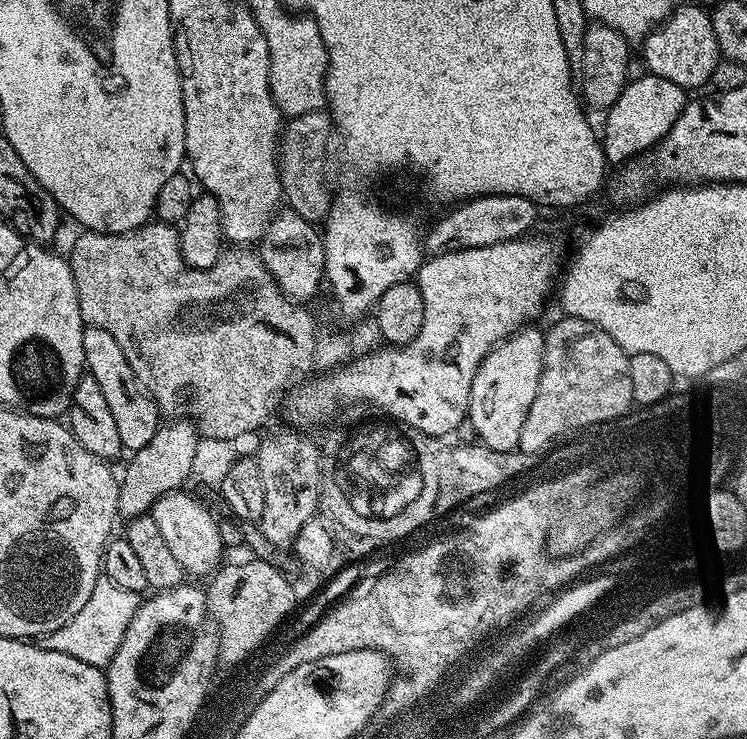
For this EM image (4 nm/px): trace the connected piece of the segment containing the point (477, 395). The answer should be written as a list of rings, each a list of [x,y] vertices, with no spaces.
[[[525,326],[497,344],[476,371],[467,419],[472,421],[479,443],[490,450],[511,452],[519,449],[522,422],[526,422],[534,394],[538,394],[545,333],[532,327],[536,326]]]

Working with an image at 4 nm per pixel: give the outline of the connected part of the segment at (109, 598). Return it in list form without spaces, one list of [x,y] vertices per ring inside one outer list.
[[[101,578],[96,581],[94,590],[90,590],[86,606],[82,606],[82,610],[78,610],[78,614],[74,614],[74,618],[70,618],[66,626],[58,626],[58,630],[39,637],[39,647],[58,654],[70,654],[70,658],[78,658],[78,662],[107,669],[114,654],[118,654],[118,646],[122,646],[122,638],[126,638],[126,630],[141,603],[141,593],[122,590],[122,586]]]

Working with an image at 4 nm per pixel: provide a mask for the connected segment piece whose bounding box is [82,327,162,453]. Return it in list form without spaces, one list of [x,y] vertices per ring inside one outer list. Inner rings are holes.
[[[85,327],[82,334],[82,354],[87,375],[98,382],[99,389],[102,390],[102,395],[114,414],[122,448],[129,453],[142,450],[142,446],[146,446],[146,442],[150,442],[150,438],[154,438],[154,434],[159,430],[162,413],[138,382],[134,370],[130,370],[130,362],[126,362],[122,346],[118,346],[118,342],[114,342],[114,338],[110,338],[106,330]]]

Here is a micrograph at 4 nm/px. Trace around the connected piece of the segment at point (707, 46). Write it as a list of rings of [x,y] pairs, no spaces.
[[[688,2],[681,3],[663,23],[653,27],[652,31],[643,37],[643,44],[644,64],[648,67],[645,69],[658,78],[677,83],[685,90],[707,85],[722,59],[711,15],[707,11],[703,12],[698,5]]]

